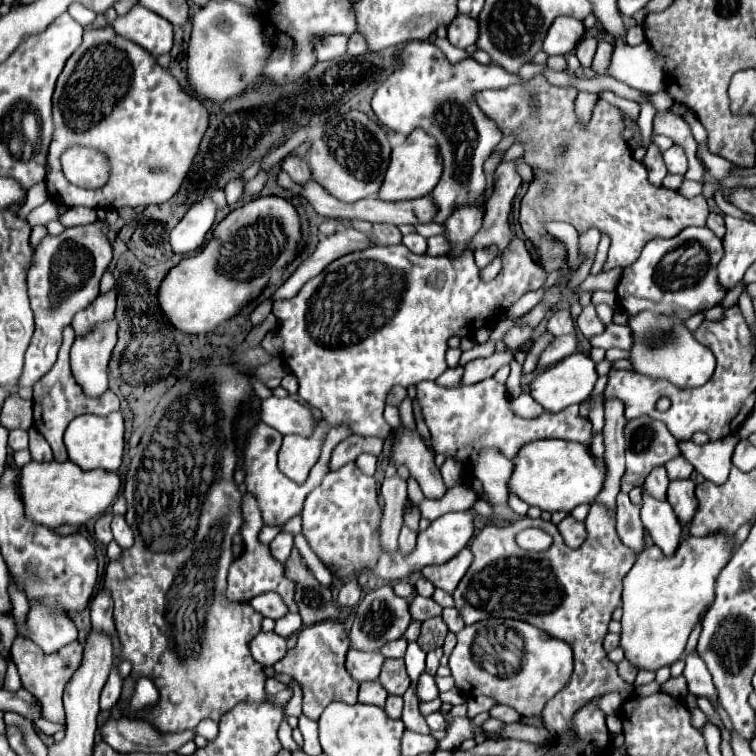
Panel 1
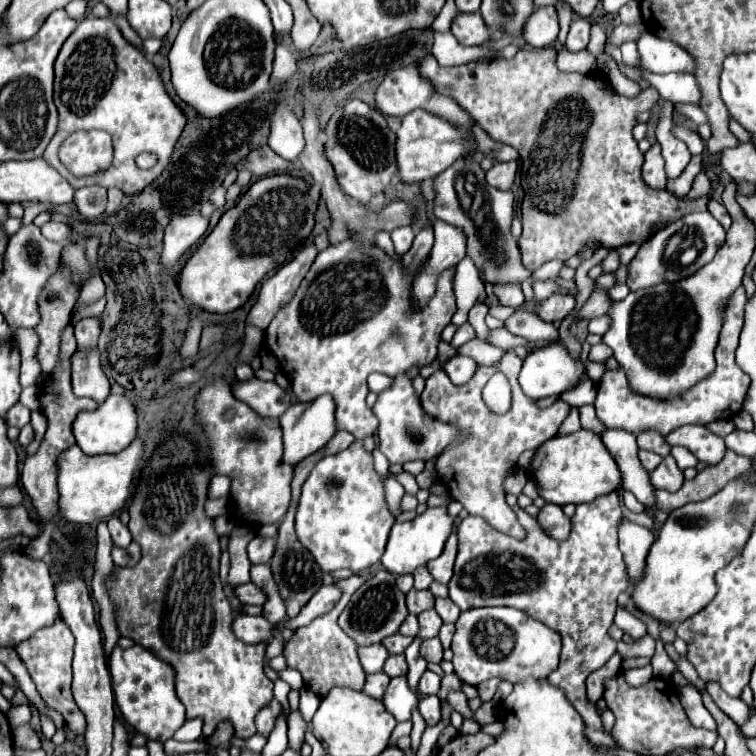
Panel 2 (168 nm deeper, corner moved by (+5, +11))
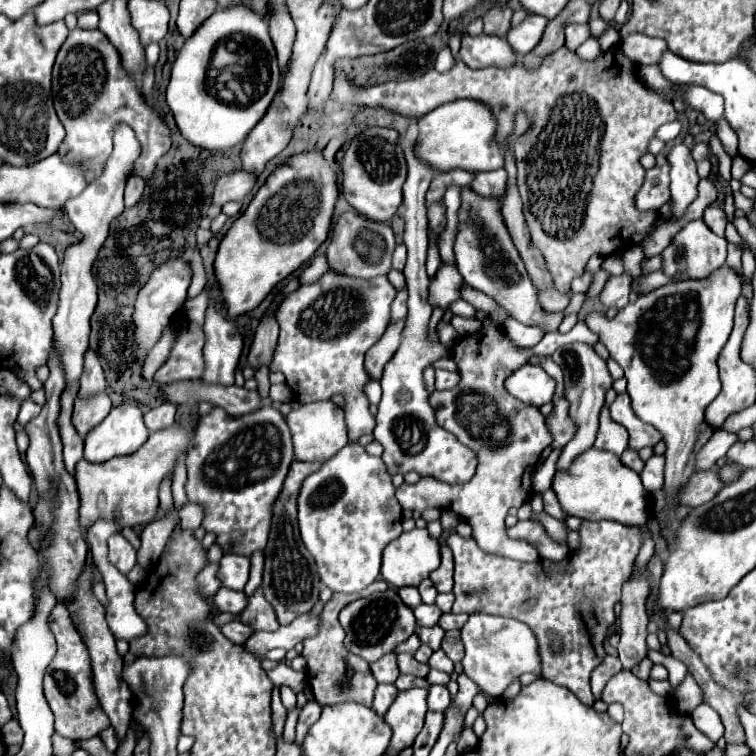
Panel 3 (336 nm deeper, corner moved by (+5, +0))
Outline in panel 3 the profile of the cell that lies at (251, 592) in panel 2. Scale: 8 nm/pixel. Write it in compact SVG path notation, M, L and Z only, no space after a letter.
M222 587L216 595L214 595L214 603L216 607L220 607L220 611L224 613L234 613L240 615L246 605L248 605L248 597L244 591L230 591L228 587Z

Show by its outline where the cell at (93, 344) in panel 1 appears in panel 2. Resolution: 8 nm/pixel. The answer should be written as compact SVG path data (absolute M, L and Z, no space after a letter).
M76 352L72 362L72 390L102 404L110 394L110 382L100 366L100 352Z

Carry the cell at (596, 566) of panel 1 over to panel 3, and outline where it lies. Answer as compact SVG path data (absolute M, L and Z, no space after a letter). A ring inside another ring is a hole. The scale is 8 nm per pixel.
M582 521L580 529L580 547L568 553L562 561L538 559L534 563L514 561L500 555L490 555L478 547L478 543L470 537L462 537L452 533L448 537L448 547L454 553L454 607L452 613L488 613L512 617L526 623L538 637L540 657L542 657L542 677L570 689L584 705L592 707L594 697L590 691L590 673L604 661L606 651L604 643L610 637L610 627L616 621L614 605L620 599L620 587L632 573L634 559L640 549L640 527L622 525L618 521ZM552 635L558 635L562 645L558 651L552 649Z

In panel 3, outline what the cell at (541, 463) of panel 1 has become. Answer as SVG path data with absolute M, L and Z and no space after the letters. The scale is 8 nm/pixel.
M594 447L574 459L570 469L556 471L552 489L566 515L574 515L588 521L612 519L622 525L642 525L648 521L646 501L648 493L640 483L640 477L622 465L616 455L608 451L596 451Z

